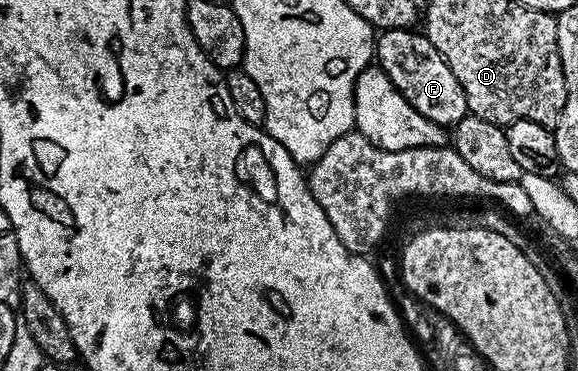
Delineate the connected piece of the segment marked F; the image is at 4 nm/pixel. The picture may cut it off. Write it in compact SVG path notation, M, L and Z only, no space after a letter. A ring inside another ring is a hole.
M411 29L382 30L375 42L378 68L385 71L385 75L393 83L393 87L397 87L397 91L408 104L419 111L425 119L444 127L454 127L462 117L468 116L465 91L461 91L461 83L457 83L457 75L453 75L453 71L449 71L449 63L445 63L441 51L437 51L437 47L433 47L433 43L429 43L429 39L422 32L415 32Z

